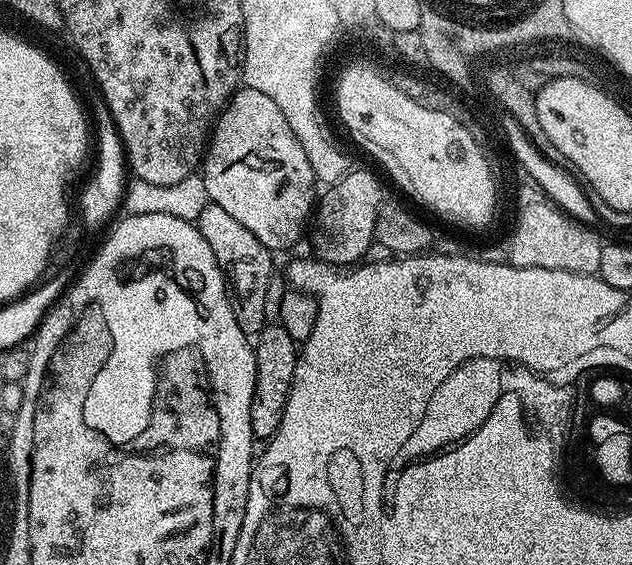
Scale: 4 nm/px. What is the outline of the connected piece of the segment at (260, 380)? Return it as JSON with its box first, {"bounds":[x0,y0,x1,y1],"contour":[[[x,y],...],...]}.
{"bounds":[249,322,299,442],"contour":[[[278,322],[264,324],[262,330],[257,333],[253,347],[255,350],[255,389],[251,399],[249,422],[252,437],[256,441],[266,442],[277,434],[281,426],[289,390],[293,386],[293,374],[299,361],[299,348],[297,341],[289,338],[289,330],[282,328]]]}

